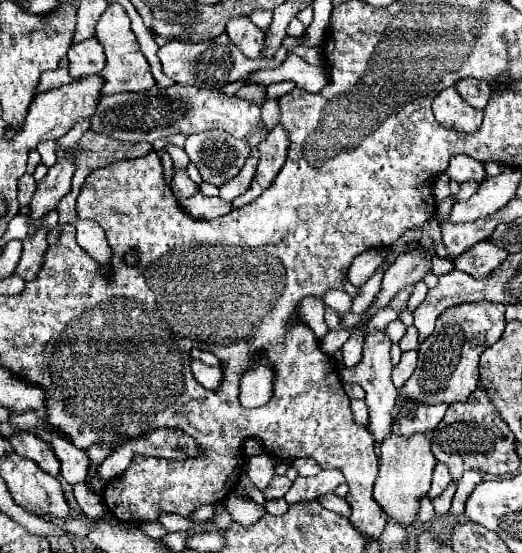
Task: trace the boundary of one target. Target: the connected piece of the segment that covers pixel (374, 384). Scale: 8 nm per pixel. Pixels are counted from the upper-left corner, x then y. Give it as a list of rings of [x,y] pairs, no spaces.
[[[371,331],[365,337],[365,345],[363,345],[363,359],[357,367],[351,369],[343,368],[340,371],[340,378],[343,384],[357,384],[365,389],[365,403],[369,407],[369,431],[373,433],[377,443],[383,443],[387,435],[391,435],[393,431],[393,407],[395,407],[395,399],[397,399],[397,389],[391,383],[391,357],[389,357],[389,349],[391,349],[391,339],[385,331]]]

